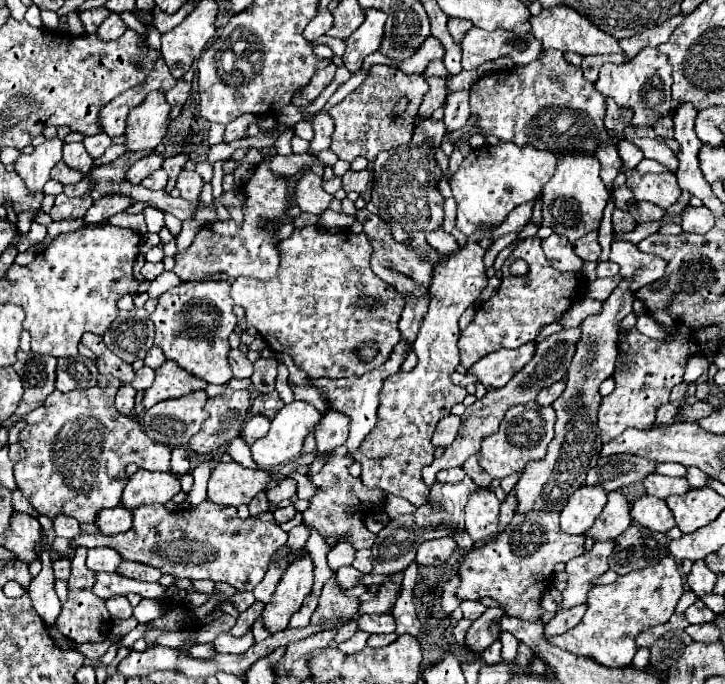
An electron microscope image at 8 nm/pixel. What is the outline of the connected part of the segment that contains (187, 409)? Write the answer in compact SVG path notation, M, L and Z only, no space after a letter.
M203 390L157 402L143 414L141 428L145 434L169 448L187 446L187 442L201 430L207 418L207 394Z

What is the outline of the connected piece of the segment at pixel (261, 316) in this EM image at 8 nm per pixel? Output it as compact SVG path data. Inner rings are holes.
M315 226L295 228L295 232L281 240L281 264L279 274L273 280L255 280L255 278L237 278L231 284L231 298L237 306L245 308L245 322L247 328L257 328L259 334L265 338L267 346L273 352L285 352L293 358L295 366L305 370L309 378L345 378L345 376L359 376L377 366L381 366L393 346L401 340L399 332L399 318L405 306L405 300L393 286L385 284L385 280L373 274L369 260L371 260L371 242L365 232L351 232L341 230L337 234L321 234ZM365 344L377 344L379 352L371 362L363 362L357 350Z

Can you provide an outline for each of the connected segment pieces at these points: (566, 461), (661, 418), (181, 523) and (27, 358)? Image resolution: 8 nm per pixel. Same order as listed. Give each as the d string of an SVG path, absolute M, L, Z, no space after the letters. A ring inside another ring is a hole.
M623 278L621 284L603 302L601 314L593 314L591 318L585 318L585 322L579 326L581 338L577 342L577 350L565 378L565 390L553 402L553 410L557 414L555 438L549 442L545 458L541 462L529 462L529 466L525 466L523 476L515 484L513 488L513 494L517 498L515 514L527 514L535 510L561 512L569 496L583 486L591 464L593 466L597 464L601 444L603 444L597 430L597 410L601 402L599 384L605 378L609 378L615 370L619 326L621 320L629 312L633 312L633 300L635 296L629 290L629 278Z
M676 400L662 405L656 412L655 426L673 423L678 408L685 403L685 400Z
M201 502L195 508L175 510L169 512L163 504L147 504L133 510L133 528L123 534L115 536L103 536L103 534L81 534L73 538L73 546L87 546L87 548L99 548L107 546L117 550L123 558L133 558L133 562L143 562L149 566L159 568L163 574L173 574L175 578L209 578L213 582L227 582L235 586L239 592L253 590L265 576L269 558L273 552L287 542L287 534L275 524L275 522L261 522L259 518L239 518L235 506L217 506L215 502Z
M17 352L17 362L13 364L21 382L23 382L23 398L15 410L17 416L25 416L31 410L43 406L45 398L55 390L57 378L57 358L41 356L33 352Z

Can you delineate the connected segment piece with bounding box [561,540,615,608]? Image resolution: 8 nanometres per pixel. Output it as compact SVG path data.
M595 542L589 552L583 556L577 556L567 562L567 588L561 594L561 606L571 608L587 600L589 588L593 588L593 580L597 580L601 574L609 570L607 558L613 552L613 542Z

